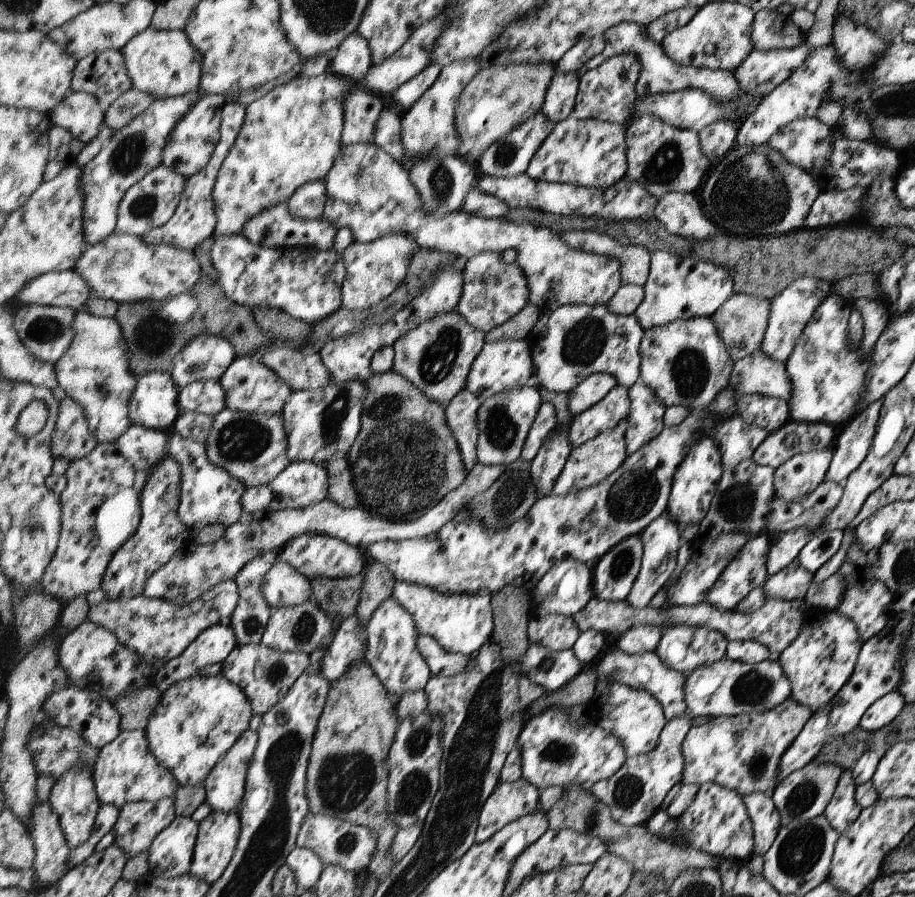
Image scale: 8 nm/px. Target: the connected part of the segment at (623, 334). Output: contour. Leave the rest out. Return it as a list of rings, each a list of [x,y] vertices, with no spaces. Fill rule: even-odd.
[[[564,304],[554,308],[552,312],[541,314],[540,318],[525,342],[532,347],[533,365],[540,382],[538,388],[549,392],[568,394],[577,388],[588,376],[607,373],[617,377],[617,385],[623,385],[628,390],[632,384],[641,379],[641,341],[645,335],[638,317],[632,315],[616,316],[609,312],[604,304],[588,306],[588,304]]]

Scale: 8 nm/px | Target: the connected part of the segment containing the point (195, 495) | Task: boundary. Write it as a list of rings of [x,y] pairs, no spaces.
[[[173,431],[170,452],[181,465],[181,498],[178,517],[183,524],[188,528],[205,528],[216,524],[224,524],[230,528],[241,520],[244,514],[242,496],[246,488],[240,480],[232,478],[226,470],[208,460],[204,445],[182,438],[180,434]]]

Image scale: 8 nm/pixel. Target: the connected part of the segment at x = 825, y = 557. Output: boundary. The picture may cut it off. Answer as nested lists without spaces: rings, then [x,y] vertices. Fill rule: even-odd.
[[[838,529],[812,537],[800,550],[796,560],[810,574],[815,574],[838,553],[842,547],[842,538],[843,530]]]

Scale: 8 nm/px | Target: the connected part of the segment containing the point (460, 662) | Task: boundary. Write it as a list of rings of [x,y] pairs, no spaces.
[[[420,635],[417,648],[425,658],[432,676],[450,677],[468,670],[470,654],[446,652],[432,636]]]

